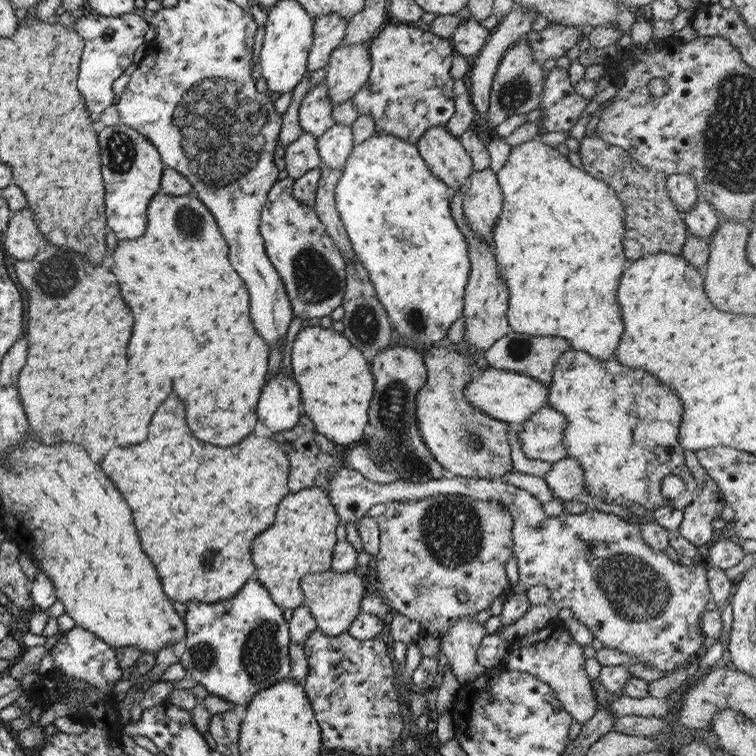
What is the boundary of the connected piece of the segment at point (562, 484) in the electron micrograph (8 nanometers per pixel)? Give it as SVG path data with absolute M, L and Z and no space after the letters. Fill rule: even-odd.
M568 457L553 463L543 480L553 499L560 502L571 501L584 491L582 469Z

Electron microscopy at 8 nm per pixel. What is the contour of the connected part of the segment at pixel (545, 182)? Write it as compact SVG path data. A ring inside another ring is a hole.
M530 139L517 146L510 147L510 153L503 166L495 173L495 178L501 188L502 207L499 216L496 218L494 229L491 230L491 244L494 248L495 262L497 262L497 272L505 288L507 288L507 308L506 319L511 331L518 334L531 334L531 336L551 336L565 338L569 342L570 349L583 350L597 362L607 360L614 354L614 350L619 343L619 337L623 333L623 322L619 312L619 304L616 302L616 290L619 286L619 279L623 269L626 268L629 261L623 254L623 208L619 198L615 196L615 190L607 186L603 180L593 178L585 170L578 169L571 165L565 156L549 145L540 141Z

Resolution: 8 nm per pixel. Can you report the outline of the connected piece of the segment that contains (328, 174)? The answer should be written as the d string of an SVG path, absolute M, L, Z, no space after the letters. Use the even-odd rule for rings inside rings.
M320 166L320 177L314 196L314 214L319 222L325 226L327 236L333 240L333 244L337 246L341 258L344 262L349 262L354 256L348 236L339 220L335 206L335 185L341 176L342 169L325 168Z

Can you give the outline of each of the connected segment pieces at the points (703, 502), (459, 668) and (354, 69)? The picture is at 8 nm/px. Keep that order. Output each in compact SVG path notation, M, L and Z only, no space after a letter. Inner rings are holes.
M705 476L705 482L699 498L691 502L682 511L682 520L677 528L679 536L691 542L696 548L700 545L705 547L711 542L713 528L711 521L719 518L724 501L715 487L715 482Z
M467 616L457 618L442 637L439 652L445 656L451 672L461 685L475 680L485 671L475 658L480 640L485 635L483 624L474 620L474 616Z
M368 42L345 44L331 51L325 66L325 86L333 107L341 104L365 84L371 70Z

